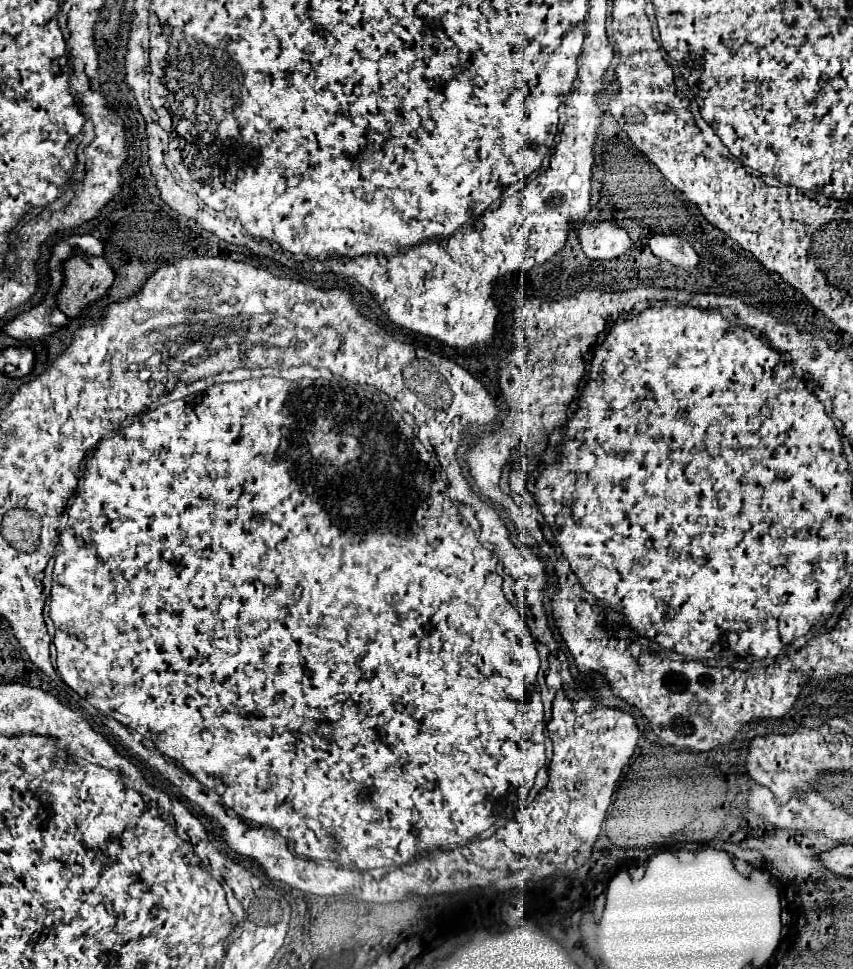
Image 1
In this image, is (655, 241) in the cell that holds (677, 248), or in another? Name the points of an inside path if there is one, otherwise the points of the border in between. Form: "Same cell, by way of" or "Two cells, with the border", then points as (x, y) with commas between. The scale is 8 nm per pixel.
Same cell, by way of (666, 247)

